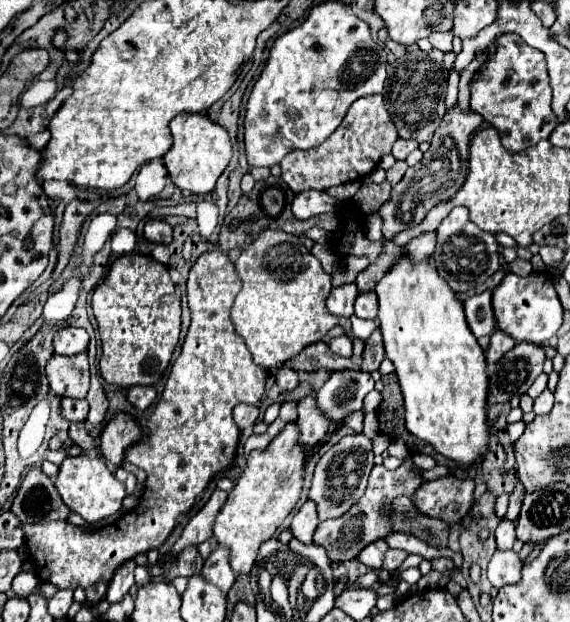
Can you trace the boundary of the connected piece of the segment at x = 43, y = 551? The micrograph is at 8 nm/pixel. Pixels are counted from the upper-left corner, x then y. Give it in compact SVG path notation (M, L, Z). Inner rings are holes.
M219 247L215 251L203 253L197 259L197 263L191 267L189 279L187 279L191 325L185 335L181 355L175 359L169 379L165 383L161 401L155 405L155 411L151 413L145 425L145 437L141 437L135 445L131 445L125 451L125 459L147 473L141 503L133 507L129 513L125 513L121 519L117 519L113 529L107 529L105 525L95 531L85 531L69 521L23 525L25 551L33 559L35 573L41 581L55 585L57 589L77 589L77 587L85 589L99 581L109 583L117 567L121 567L125 561L133 559L139 553L147 553L149 549L161 547L169 537L169 533L173 531L177 517L187 513L195 505L195 499L203 493L203 489L209 485L213 475L231 467L237 453L237 443L239 443L239 427L235 425L231 415L233 407L237 403L257 403L265 389L265 371L263 367L257 367L253 363L243 339L235 335L235 327L229 317L233 299L239 289L241 289L241 279L237 279L237 271L233 263L225 253L221 253Z

